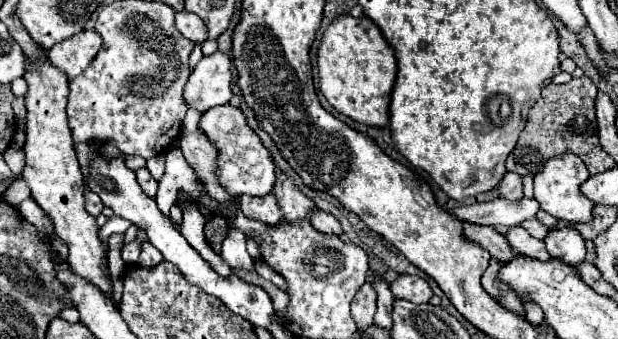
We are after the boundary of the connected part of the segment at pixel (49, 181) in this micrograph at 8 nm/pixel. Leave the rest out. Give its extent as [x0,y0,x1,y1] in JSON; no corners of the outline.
[21,59,113,297]

